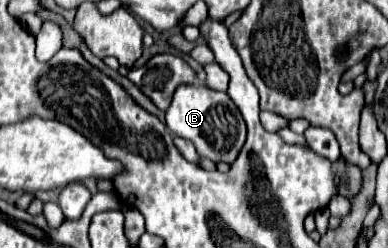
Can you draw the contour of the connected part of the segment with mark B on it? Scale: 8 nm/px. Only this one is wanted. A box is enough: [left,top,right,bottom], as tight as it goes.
[165,85,247,163]

